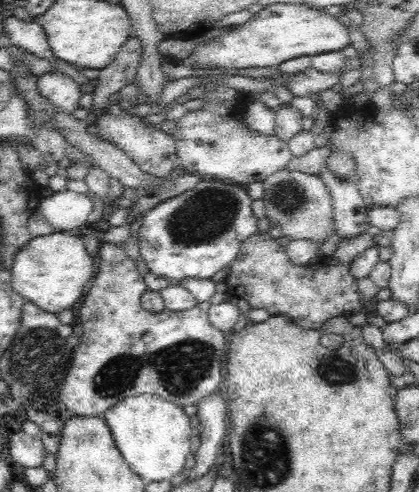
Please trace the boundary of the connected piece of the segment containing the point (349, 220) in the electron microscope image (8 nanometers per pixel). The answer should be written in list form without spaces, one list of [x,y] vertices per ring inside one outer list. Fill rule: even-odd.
[[[329,167],[318,176],[330,188],[334,230],[337,230],[341,239],[365,234],[365,231],[371,227],[367,222],[369,206],[366,205],[354,181],[337,179]]]

